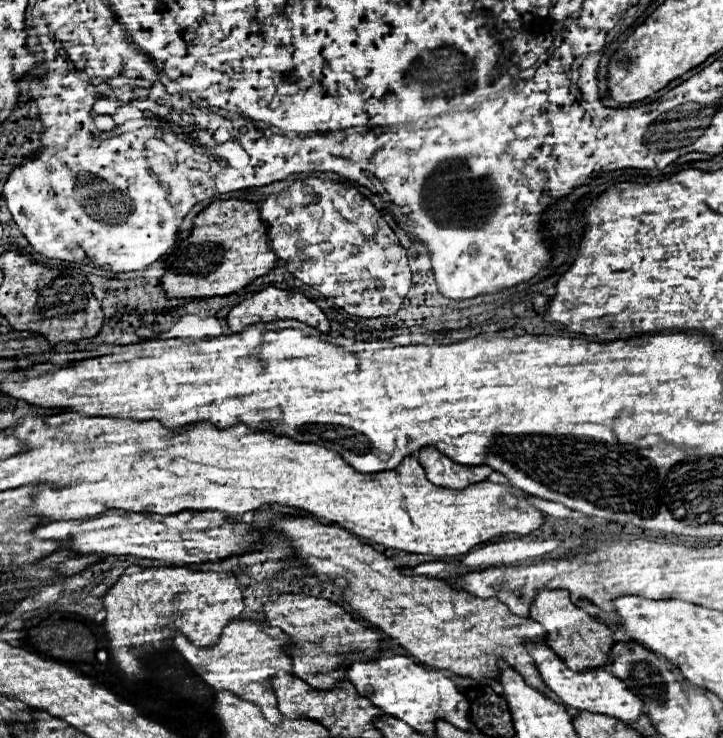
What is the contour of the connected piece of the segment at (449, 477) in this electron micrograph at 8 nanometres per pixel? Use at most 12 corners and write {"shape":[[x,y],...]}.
{"shape":[[432,447],[418,459],[430,483],[464,489],[492,473],[486,465],[458,465]]}

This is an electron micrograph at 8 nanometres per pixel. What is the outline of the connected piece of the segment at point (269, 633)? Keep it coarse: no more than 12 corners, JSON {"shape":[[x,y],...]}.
{"shape":[[230,621],[218,643],[172,643],[214,689],[292,669],[278,627]]}

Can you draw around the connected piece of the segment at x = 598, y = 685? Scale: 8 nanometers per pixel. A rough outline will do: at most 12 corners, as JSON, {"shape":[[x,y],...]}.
{"shape":[[526,641],[566,707],[636,721],[644,703],[606,669],[570,671],[546,643]]}

